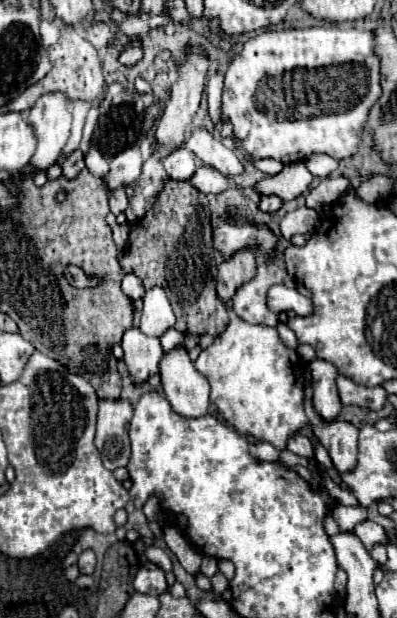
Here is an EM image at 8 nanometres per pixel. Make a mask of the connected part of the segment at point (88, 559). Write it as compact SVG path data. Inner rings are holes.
M88 549L88 551L84 551L84 553L78 555L78 569L80 569L80 573L84 573L84 575L92 575L94 563L96 563L94 551Z

